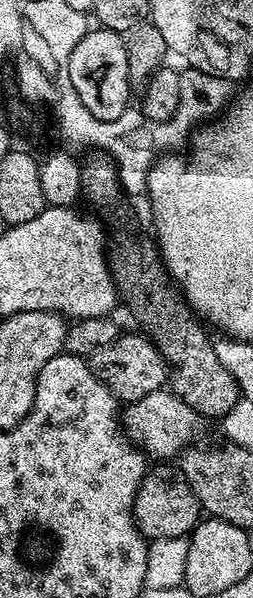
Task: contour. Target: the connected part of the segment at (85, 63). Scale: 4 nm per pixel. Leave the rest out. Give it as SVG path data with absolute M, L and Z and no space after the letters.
M91 29L69 53L69 81L81 97L81 105L101 121L116 120L129 107L127 98L133 94L129 81L129 61L125 61L122 34L106 29Z

